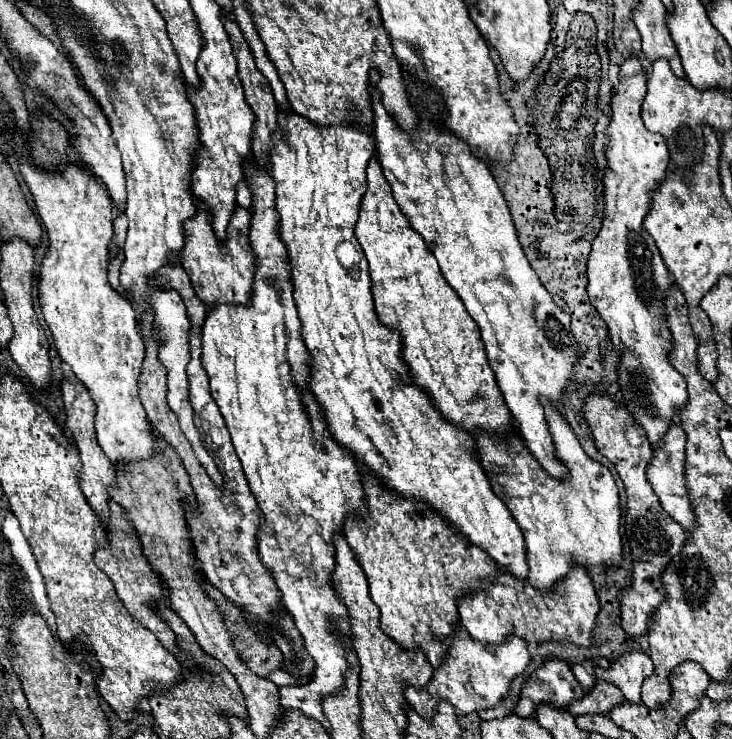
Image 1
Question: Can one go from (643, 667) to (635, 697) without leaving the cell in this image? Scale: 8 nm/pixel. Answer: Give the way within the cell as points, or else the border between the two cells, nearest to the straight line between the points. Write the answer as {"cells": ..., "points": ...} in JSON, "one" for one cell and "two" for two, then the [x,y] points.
{"cells":"one","points":[[638,669]]}

